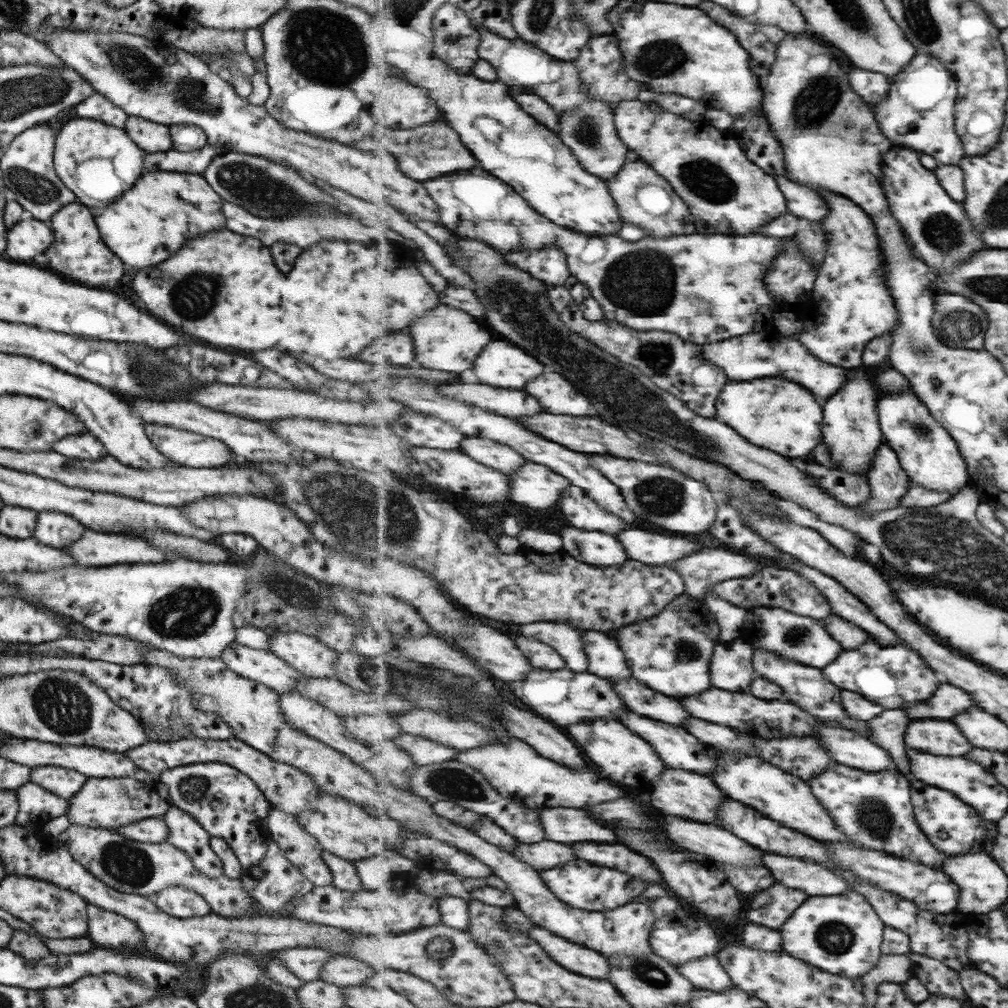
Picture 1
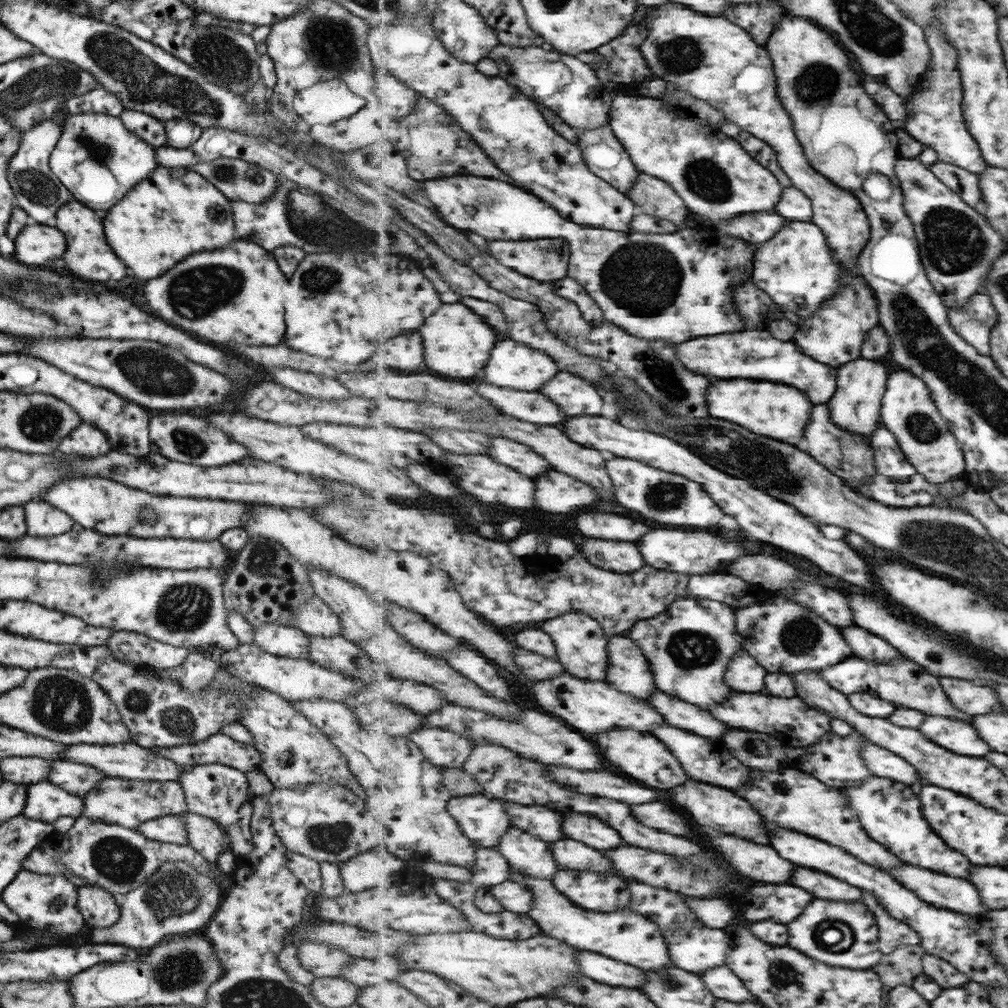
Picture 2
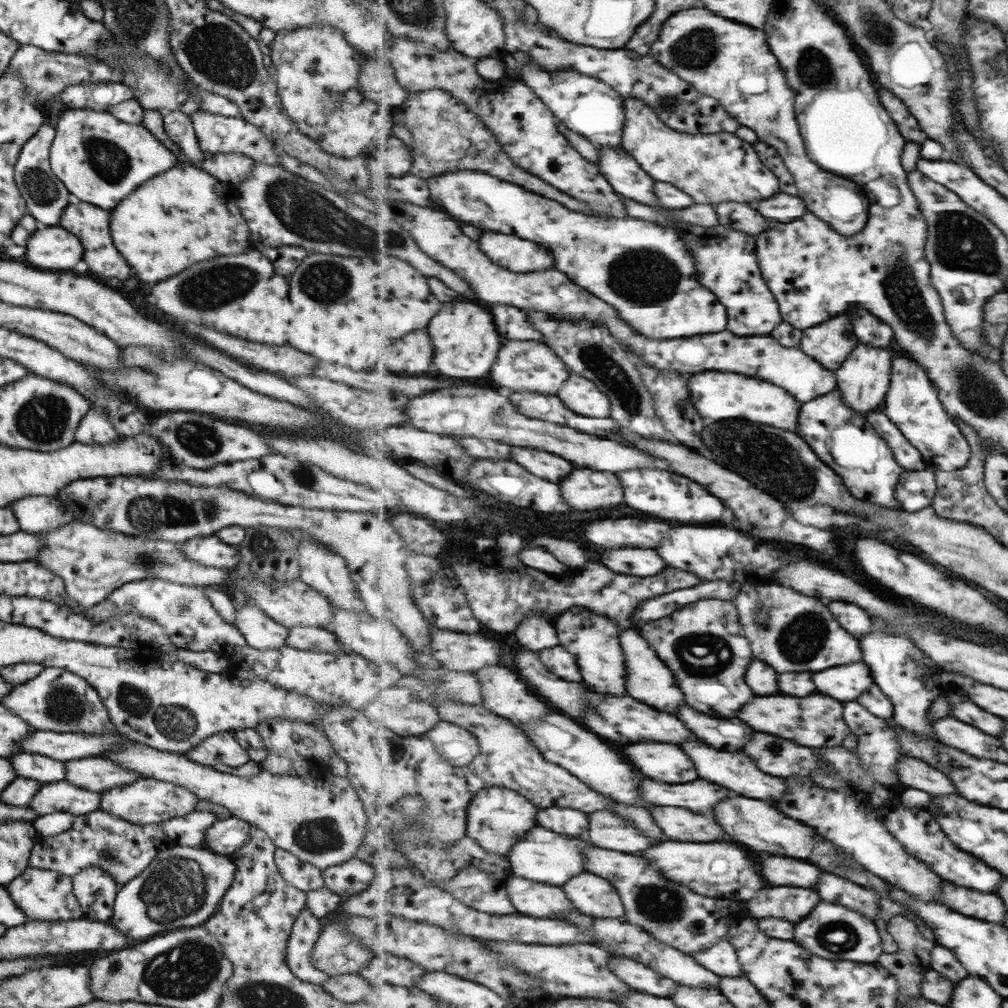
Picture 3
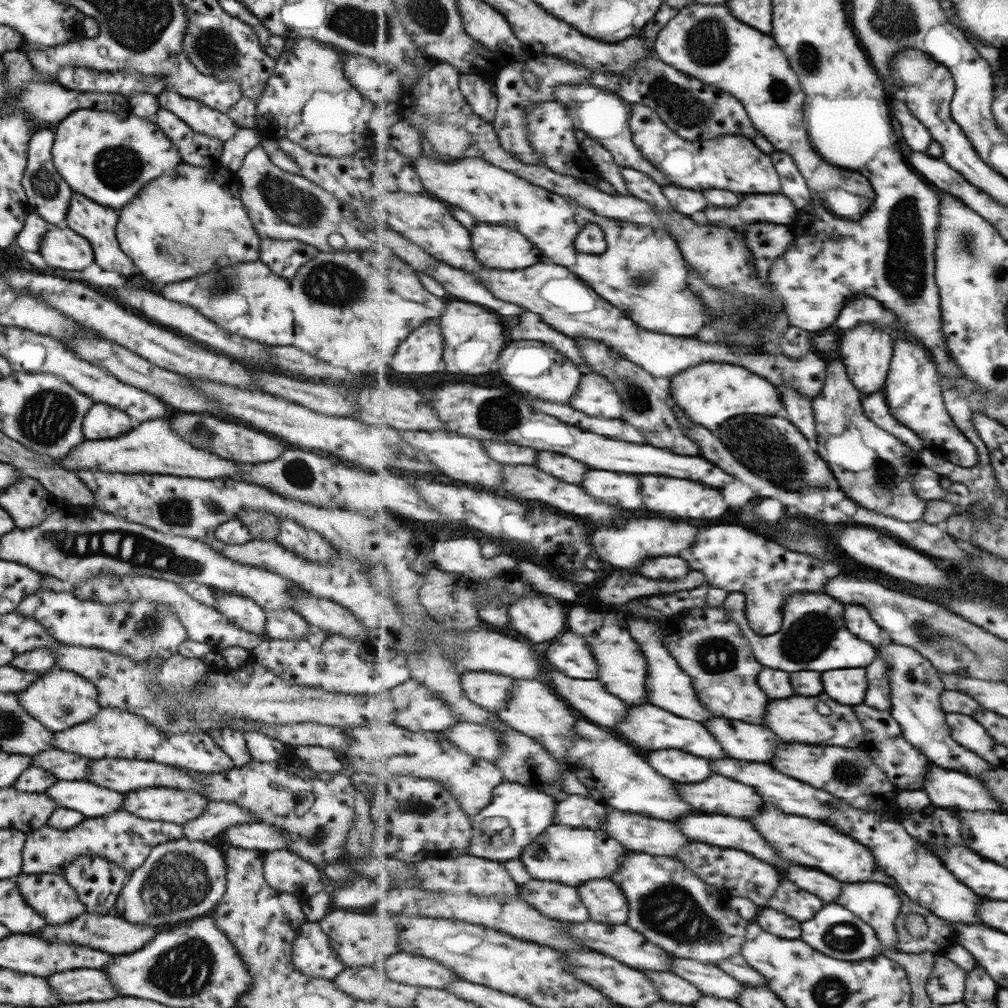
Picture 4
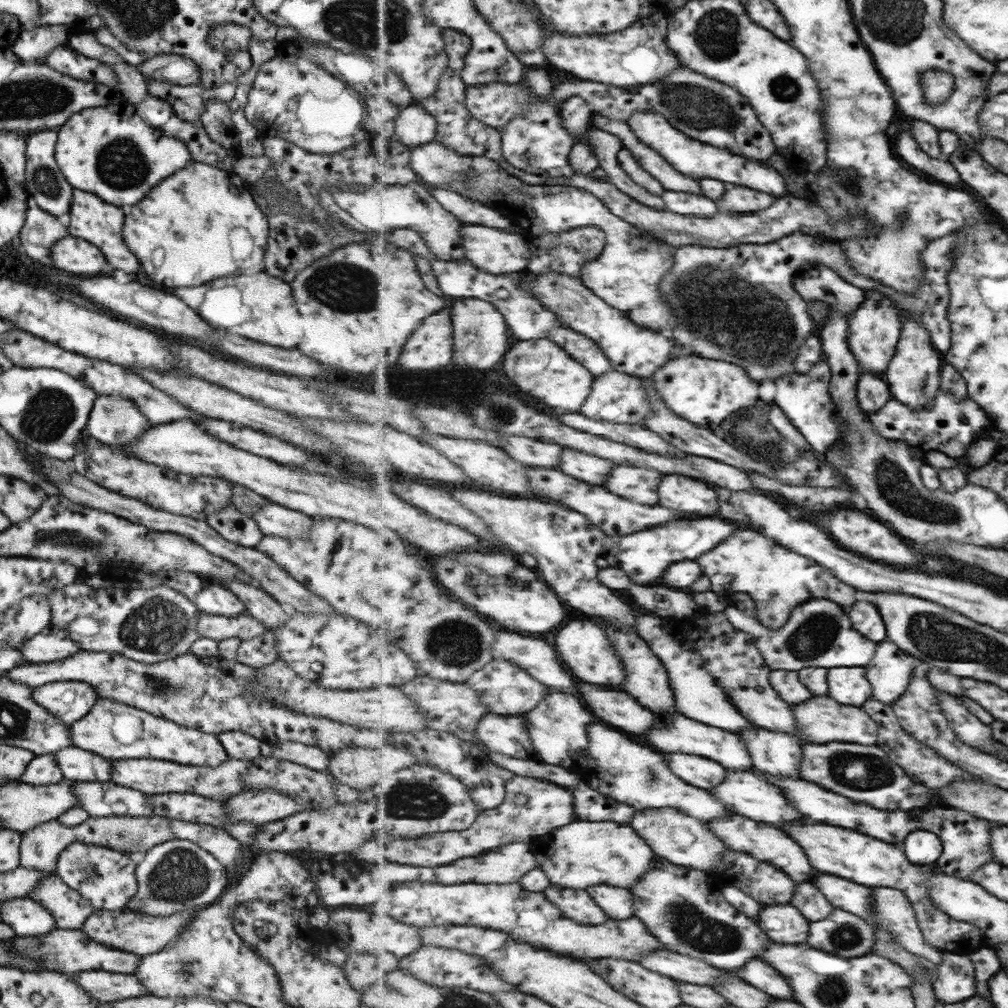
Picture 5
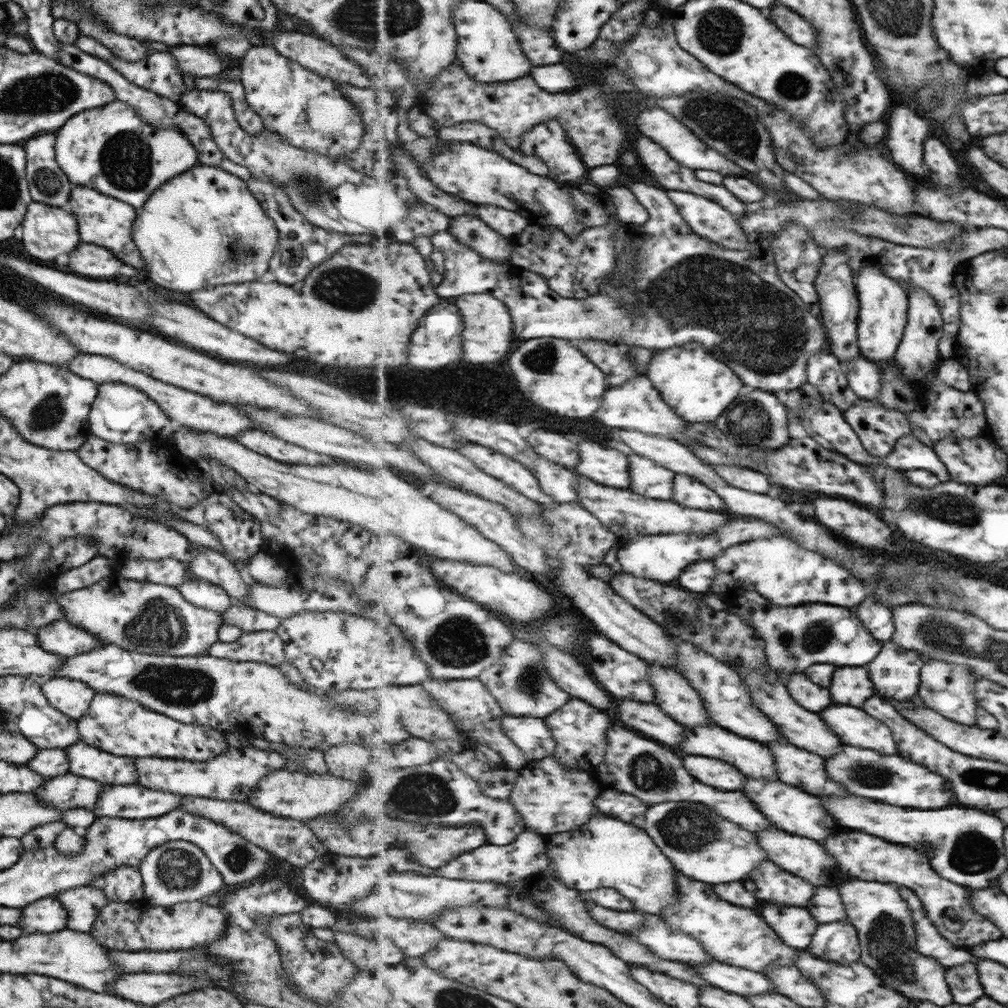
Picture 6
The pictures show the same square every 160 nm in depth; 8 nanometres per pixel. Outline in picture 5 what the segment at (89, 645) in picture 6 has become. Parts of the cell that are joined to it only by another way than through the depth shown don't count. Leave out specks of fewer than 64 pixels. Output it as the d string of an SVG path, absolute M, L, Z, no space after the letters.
M51 624L26 640L19 649L24 662L33 664L61 660L79 651L76 643L66 637L66 632Z

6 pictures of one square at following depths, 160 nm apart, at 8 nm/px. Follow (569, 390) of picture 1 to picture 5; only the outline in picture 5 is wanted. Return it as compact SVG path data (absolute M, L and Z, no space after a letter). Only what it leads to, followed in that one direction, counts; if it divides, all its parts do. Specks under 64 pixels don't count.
M615 369L596 376L593 383L593 392L589 400L583 404L581 414L597 420L609 420L615 424L641 424L643 420L653 416L653 407L648 401L646 388L642 384L642 379Z

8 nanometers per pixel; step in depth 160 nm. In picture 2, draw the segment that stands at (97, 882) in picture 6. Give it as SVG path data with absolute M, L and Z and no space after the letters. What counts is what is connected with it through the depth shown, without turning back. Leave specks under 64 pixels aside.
M93 884L77 887L76 892L76 906L84 924L93 929L107 929L117 923L119 897Z

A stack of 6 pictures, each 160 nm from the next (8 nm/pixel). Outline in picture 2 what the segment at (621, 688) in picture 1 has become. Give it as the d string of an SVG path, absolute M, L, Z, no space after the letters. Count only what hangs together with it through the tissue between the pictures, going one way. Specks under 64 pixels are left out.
M655 691L655 694L649 698L649 704L653 704L653 708L657 708L657 712L661 712L671 726L697 732L699 736L721 738L725 732L729 732L729 726L713 718L707 710L677 700L675 696L669 696L665 692Z

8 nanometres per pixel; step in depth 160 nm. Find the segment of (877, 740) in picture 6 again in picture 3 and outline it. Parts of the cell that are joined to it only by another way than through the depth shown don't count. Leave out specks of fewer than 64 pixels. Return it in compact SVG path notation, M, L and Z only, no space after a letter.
M817 694L817 696L807 696L807 698L793 698L793 696L757 696L747 704L741 712L739 718L745 720L749 726L753 726L759 732L767 734L777 734L781 738L795 740L801 746L820 749L823 747L840 747L851 731L845 718L843 718L843 704L831 696Z

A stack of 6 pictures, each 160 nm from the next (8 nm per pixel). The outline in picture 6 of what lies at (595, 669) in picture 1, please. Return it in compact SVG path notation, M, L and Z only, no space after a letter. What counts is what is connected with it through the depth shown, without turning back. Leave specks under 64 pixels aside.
M675 638L675 644L677 644L676 660L678 660L680 673L695 690L699 691L715 724L737 733L739 736L749 737L751 740L761 741L765 744L788 741L778 726L763 714L762 710L753 706L750 688L747 688L740 673L733 666L721 662L716 656L709 654L692 642Z

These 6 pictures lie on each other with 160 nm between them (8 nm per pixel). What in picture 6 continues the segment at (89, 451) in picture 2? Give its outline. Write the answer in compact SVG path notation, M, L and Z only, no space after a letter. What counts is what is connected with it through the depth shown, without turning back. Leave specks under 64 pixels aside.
M119 382L97 385L97 392L87 416L87 425L91 435L112 444L134 444L142 441L161 443L179 427L179 424L167 419L146 394Z

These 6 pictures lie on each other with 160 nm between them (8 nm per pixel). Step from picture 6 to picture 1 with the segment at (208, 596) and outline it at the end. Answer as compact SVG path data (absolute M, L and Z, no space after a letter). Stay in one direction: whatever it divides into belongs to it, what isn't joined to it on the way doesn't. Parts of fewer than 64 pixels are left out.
M293 631L275 632L269 634L268 643L269 651L286 662L291 668L300 672L304 678L332 678L335 674L334 664L338 653L320 643L316 637Z

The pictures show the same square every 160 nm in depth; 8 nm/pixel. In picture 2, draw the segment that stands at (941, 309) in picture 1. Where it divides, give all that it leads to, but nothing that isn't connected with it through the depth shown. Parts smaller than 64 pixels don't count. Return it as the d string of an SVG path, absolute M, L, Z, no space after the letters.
M979 292L969 297L968 303L962 307L948 309L949 322L954 331L960 334L969 344L975 346L981 353L991 354L991 333L998 323L998 314L991 297L985 292Z

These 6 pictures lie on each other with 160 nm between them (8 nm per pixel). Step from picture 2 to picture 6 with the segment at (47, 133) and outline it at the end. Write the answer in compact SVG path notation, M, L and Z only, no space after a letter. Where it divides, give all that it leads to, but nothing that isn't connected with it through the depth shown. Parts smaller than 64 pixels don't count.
M54 134L28 138L22 146L28 193L33 202L62 207L67 202L73 184L67 182L54 159Z

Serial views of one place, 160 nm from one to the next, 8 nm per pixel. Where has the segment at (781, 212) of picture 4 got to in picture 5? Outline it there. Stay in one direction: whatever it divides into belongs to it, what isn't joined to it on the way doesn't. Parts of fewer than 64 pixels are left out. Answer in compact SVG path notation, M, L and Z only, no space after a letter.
M731 188L723 198L723 208L727 208L729 212L759 212L772 208L778 199L752 188Z

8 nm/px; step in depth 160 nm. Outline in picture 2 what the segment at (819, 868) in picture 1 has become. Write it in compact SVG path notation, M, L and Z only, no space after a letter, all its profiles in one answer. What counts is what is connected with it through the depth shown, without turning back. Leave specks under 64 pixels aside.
M795 868L795 874L791 878L791 884L797 884L799 888L805 888L807 892L813 892L813 896L817 898L825 898L825 900L863 900L864 893L851 886L845 884L843 880L829 876L825 872L819 870L809 870L809 868Z

